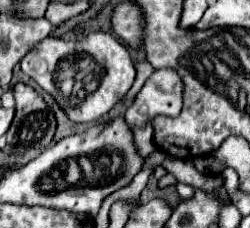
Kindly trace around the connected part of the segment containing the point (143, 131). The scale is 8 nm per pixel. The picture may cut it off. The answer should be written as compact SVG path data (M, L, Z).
M158 69L158 71L154 71L154 73L148 77L148 81L144 83L144 87L140 89L140 93L136 95L132 107L130 107L130 109L126 111L126 115L124 115L128 127L130 127L130 131L132 131L132 135L134 135L136 153L138 153L142 159L146 159L146 157L156 149L156 145L154 145L154 141L152 141L152 125L150 125L152 117L154 117L154 115L176 117L176 115L180 113L180 109L182 109L182 81L180 81L180 77L176 75L176 71L172 71L172 69Z

